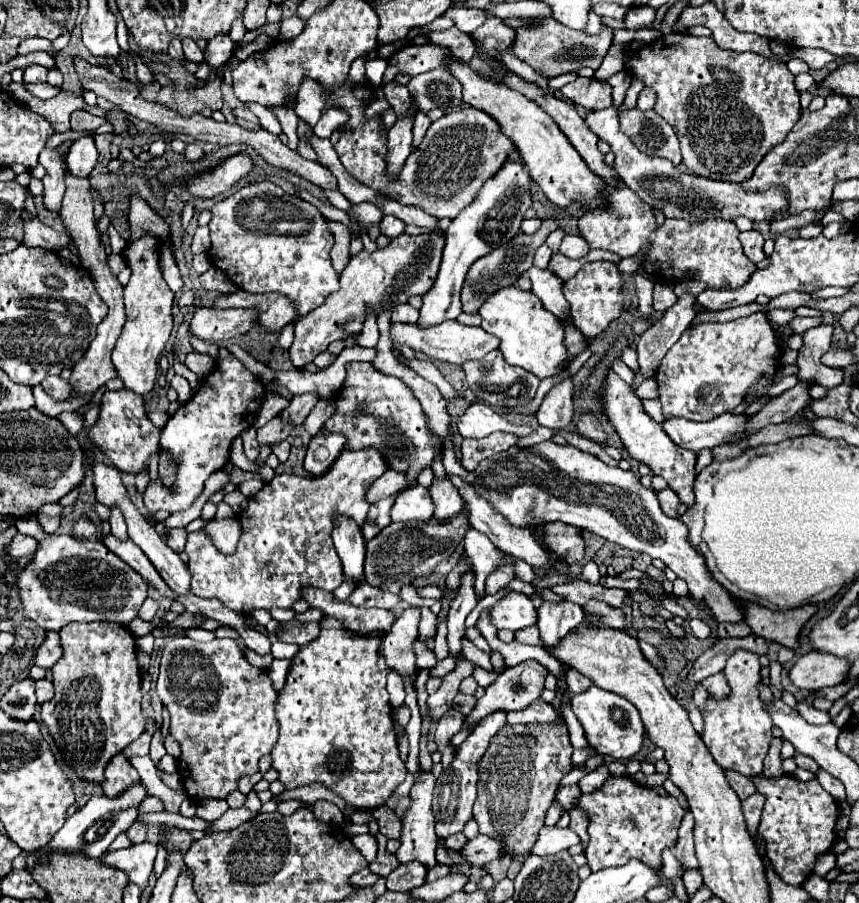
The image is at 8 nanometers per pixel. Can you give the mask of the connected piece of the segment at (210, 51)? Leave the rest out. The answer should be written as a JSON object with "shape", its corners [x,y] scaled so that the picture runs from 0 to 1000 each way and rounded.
{"shape":[[[254,40],[254,42],[247,42],[237,55],[237,66],[254,75],[258,71],[263,71],[268,66],[272,58],[272,47],[268,44],[268,40]]]}

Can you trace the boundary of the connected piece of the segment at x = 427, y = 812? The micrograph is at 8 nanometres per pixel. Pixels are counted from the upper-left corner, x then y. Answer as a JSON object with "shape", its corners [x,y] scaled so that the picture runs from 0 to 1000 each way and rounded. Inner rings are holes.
{"shape":[[[491,857],[482,866],[477,875],[480,893],[468,906],[468,928],[461,950],[466,957],[475,957],[480,952],[494,957],[496,961],[505,961],[508,955],[508,937],[510,926],[505,924],[505,904],[503,904],[503,875],[505,875],[505,859]]]}

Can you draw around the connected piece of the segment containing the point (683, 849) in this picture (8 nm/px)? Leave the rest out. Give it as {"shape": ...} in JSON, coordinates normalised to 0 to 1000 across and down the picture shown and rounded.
{"shape":[[[799,897],[792,919],[789,919],[789,932],[785,937],[787,950],[796,957],[796,961],[813,961],[813,952],[808,946],[808,928],[806,928],[806,917],[808,917],[808,908],[803,897]]]}

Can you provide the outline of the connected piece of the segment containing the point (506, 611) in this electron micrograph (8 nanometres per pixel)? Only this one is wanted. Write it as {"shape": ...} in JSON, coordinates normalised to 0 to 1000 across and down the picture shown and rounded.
{"shape":[[[589,653],[587,660],[568,676],[568,682],[577,695],[589,695],[596,700],[624,691],[626,684],[617,660],[601,653]]]}

